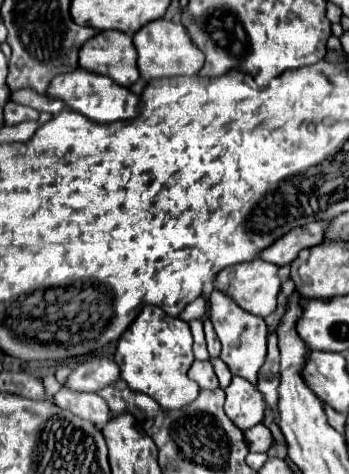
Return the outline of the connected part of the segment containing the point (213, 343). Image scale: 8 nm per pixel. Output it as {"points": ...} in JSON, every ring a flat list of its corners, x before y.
{"points":[[209,319,205,321,205,337,207,337,209,355,211,355,211,357,219,357,221,345,219,345,219,339,217,339,217,335,215,335,215,331,213,331,213,325,211,325,211,321,209,321]]}

